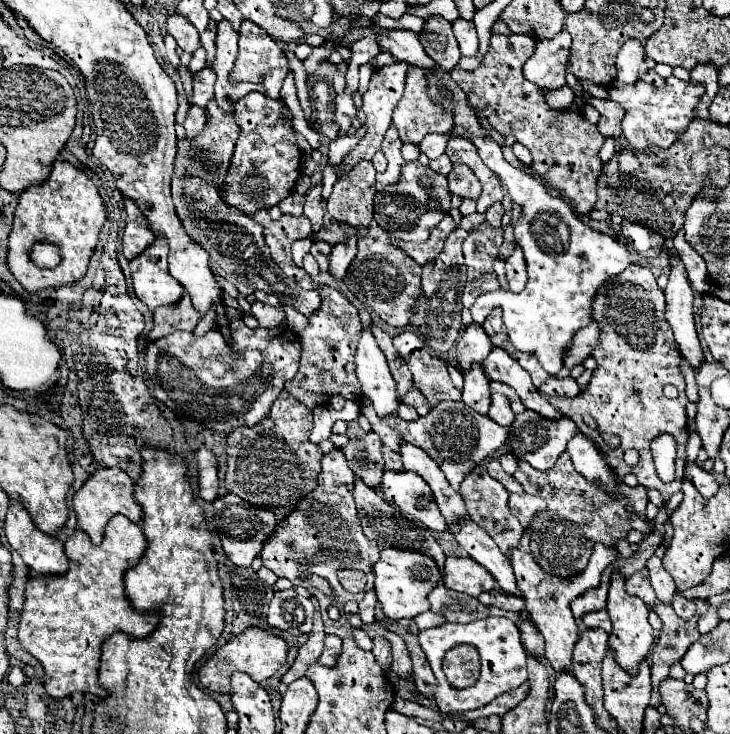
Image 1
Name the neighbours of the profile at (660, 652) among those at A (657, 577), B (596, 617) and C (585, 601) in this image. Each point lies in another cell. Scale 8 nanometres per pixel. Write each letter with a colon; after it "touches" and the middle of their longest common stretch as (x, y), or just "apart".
A: touches (664, 602)
B: apart
C: apart

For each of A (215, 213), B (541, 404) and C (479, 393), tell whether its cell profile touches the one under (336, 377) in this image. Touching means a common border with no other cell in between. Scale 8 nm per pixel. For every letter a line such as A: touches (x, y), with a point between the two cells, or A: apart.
A: touches (320, 304)
B: apart
C: apart

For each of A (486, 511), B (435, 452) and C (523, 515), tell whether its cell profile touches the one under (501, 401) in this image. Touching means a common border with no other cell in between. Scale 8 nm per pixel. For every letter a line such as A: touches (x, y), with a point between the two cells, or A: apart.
A: apart
B: touches (496, 422)
C: apart

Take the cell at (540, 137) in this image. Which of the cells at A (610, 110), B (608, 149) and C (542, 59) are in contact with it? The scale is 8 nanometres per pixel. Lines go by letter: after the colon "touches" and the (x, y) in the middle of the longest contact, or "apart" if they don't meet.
A: touches (601, 132)
B: touches (598, 152)
C: touches (524, 75)

